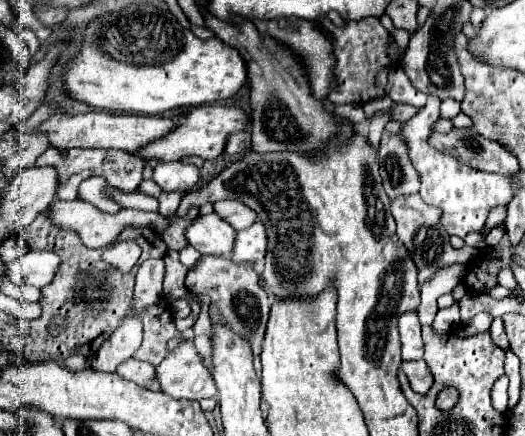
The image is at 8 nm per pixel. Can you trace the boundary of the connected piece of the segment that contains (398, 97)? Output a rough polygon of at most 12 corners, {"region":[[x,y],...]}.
{"region":[[400,66],[390,72],[386,94],[419,109],[426,94],[413,87]]}

